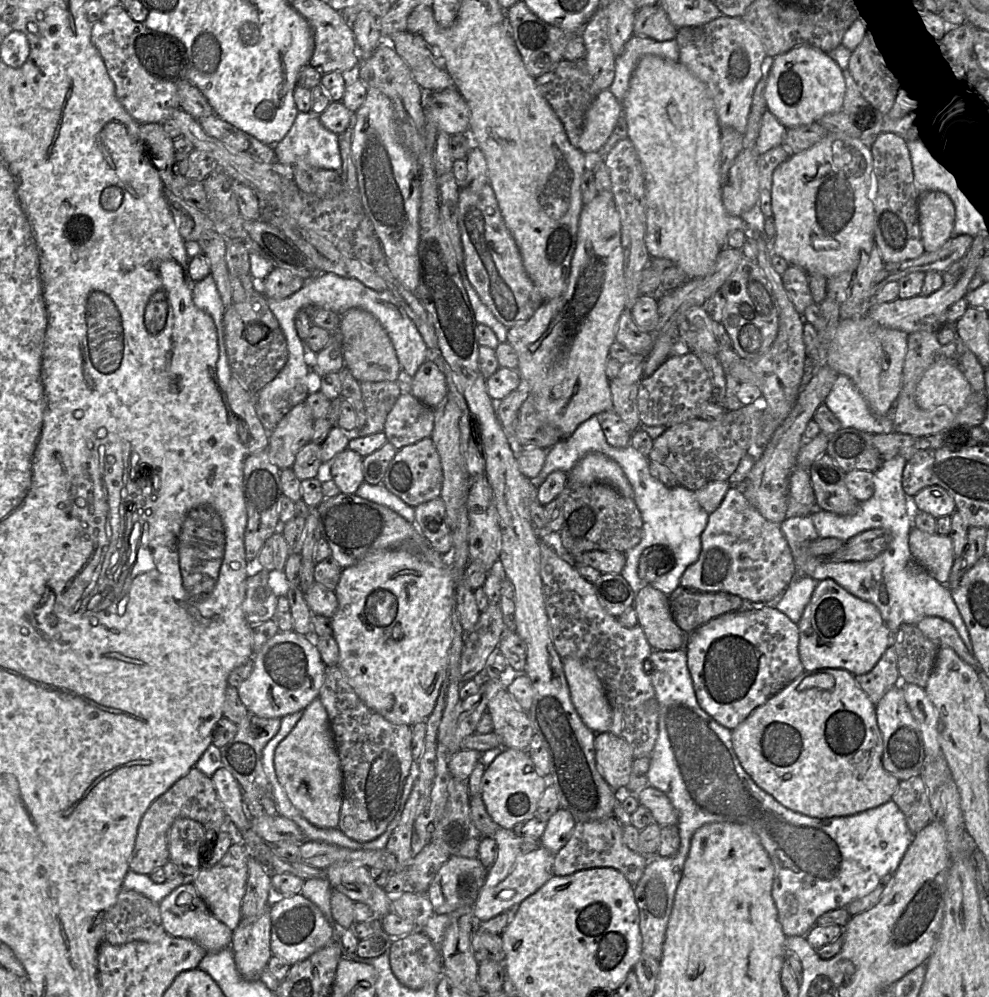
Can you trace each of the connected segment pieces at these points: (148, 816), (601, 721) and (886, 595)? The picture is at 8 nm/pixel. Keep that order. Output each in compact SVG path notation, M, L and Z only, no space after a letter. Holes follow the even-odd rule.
M195 766L152 802L141 818L130 857L129 869L131 871L150 875L154 870L164 867L170 859L168 831L178 818L193 819L201 823L206 830L224 829L227 821L224 807L218 798L211 777L205 775Z
M562 658L562 664L571 701L584 724L596 734L610 731L610 704L595 671L576 658Z
M895 456L884 461L874 472L873 496L867 501L860 502L854 514L837 515L817 510L805 517L788 517L779 525L793 556L796 577L809 577L818 583L825 579L836 581L854 596L876 606L892 633L896 633L906 624L917 625L925 617L943 618L953 624L960 637L964 638L969 652L973 654L970 634L952 597L951 588L936 581L913 560L909 540L915 522L909 515L908 497L902 485L907 461L904 456ZM872 529L885 529L890 534L888 547L873 560L834 563L825 557L813 556L809 551L810 543L819 537L836 538L846 543Z

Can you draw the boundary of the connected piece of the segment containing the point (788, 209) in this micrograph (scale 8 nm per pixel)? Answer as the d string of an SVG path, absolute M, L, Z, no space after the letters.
M830 132L824 139L811 148L800 153L793 153L782 162L773 173L772 211L775 222L775 240L773 252L781 255L790 265L804 269L808 275L821 274L828 279L848 272L856 267L862 252L870 252L875 244L875 176L870 146L860 139L852 138L844 133Z

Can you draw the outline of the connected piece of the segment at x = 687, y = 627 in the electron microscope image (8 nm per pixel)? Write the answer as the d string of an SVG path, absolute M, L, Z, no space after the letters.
M682 586L669 596L673 619L686 634L722 615L744 609L746 602L727 592L699 592Z

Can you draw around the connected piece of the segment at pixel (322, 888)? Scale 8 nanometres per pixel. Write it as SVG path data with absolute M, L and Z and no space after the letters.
M313 878L304 881L301 894L313 902L321 910L327 921L331 923L334 928L335 940L339 943L341 952L343 953L343 956L345 956L346 951L341 943L341 935L342 930L346 929L343 929L334 922L330 907L332 891L333 890L326 878Z

